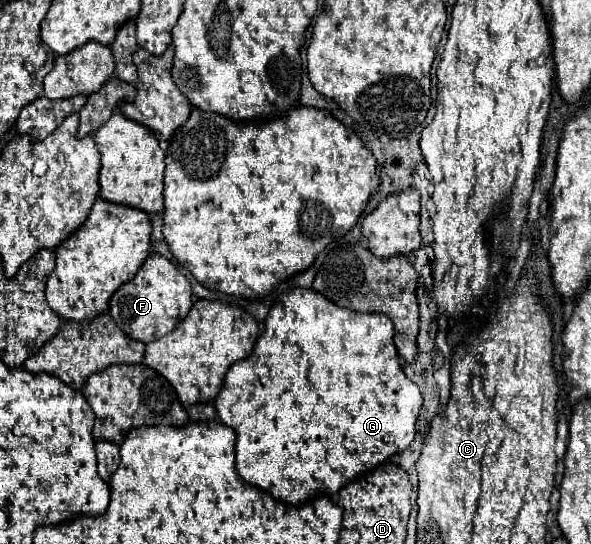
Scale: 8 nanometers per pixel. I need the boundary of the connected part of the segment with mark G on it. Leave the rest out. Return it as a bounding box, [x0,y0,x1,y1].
[213,287,423,505]

